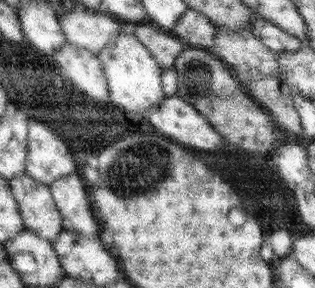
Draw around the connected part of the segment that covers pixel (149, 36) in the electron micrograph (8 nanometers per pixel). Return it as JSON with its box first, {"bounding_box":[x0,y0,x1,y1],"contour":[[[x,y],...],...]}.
{"bounding_box":[132,24,193,68],"contour":[[[138,24],[132,34],[149,50],[151,56],[162,68],[171,67],[179,52],[193,48],[170,32],[163,29],[157,30],[150,25]]]}

